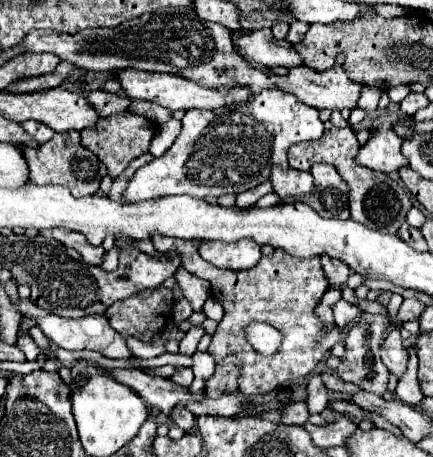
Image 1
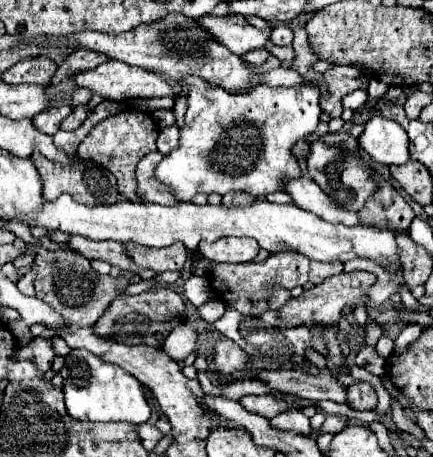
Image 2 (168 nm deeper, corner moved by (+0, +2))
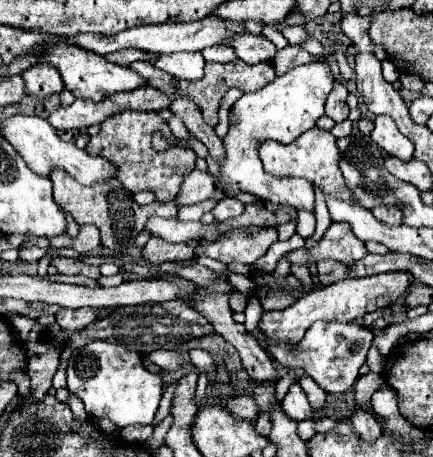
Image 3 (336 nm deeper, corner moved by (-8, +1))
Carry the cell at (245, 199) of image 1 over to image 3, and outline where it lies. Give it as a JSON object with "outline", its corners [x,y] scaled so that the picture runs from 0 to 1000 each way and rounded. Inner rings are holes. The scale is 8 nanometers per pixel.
{"outline":[[[513,435],[494,457],[490,457],[494,475],[503,484],[522,484],[522,479],[536,479],[536,475],[550,475],[564,466],[564,449],[550,440],[550,435]]]}

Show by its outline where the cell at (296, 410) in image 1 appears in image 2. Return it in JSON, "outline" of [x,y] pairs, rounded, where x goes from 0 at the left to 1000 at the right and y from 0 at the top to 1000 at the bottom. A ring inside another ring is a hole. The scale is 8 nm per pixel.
{"outline":[[[610,862],[610,867],[559,867],[550,880],[554,880],[554,888],[564,888],[564,897],[573,897],[582,906],[600,906],[600,910],[610,910],[619,919],[633,915],[637,906],[647,906],[651,897],[674,893],[656,875],[637,875],[637,871],[619,867],[619,862]]]}

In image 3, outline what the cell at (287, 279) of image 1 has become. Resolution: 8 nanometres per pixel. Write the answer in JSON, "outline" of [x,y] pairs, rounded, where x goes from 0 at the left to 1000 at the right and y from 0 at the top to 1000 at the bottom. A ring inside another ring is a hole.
{"outline":[[[767,488],[758,497],[758,505],[748,510],[748,519],[721,540],[721,545],[684,545],[661,554],[656,562],[674,575],[674,580],[707,580],[716,584],[721,571],[725,580],[748,571],[748,567],[771,567],[781,575],[808,580],[831,571],[845,558],[845,540],[831,523],[822,523],[822,514],[813,514],[813,505],[804,505],[804,497],[794,497],[794,488]]]}

